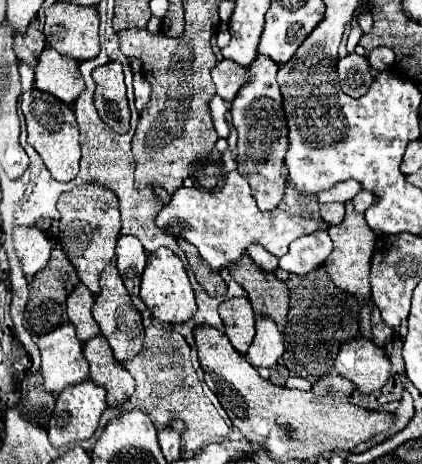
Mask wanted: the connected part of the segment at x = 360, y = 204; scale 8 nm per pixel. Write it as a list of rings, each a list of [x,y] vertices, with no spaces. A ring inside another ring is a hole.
[[[362,189],[362,191],[352,199],[352,203],[354,203],[354,209],[356,209],[358,213],[364,213],[364,211],[374,203],[374,195]]]

